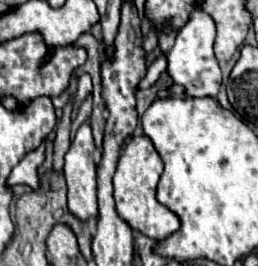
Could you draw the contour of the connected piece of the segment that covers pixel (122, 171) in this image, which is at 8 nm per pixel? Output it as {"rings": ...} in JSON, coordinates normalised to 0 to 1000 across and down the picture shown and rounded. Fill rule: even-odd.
{"rings":[[[535,511],[488,541],[442,654],[442,752],[465,820],[481,820],[519,865],[543,865],[558,887],[605,910],[651,895],[698,857],[698,820],[605,752],[605,692],[620,677],[628,639],[636,617],[589,526],[574,511]]]}

